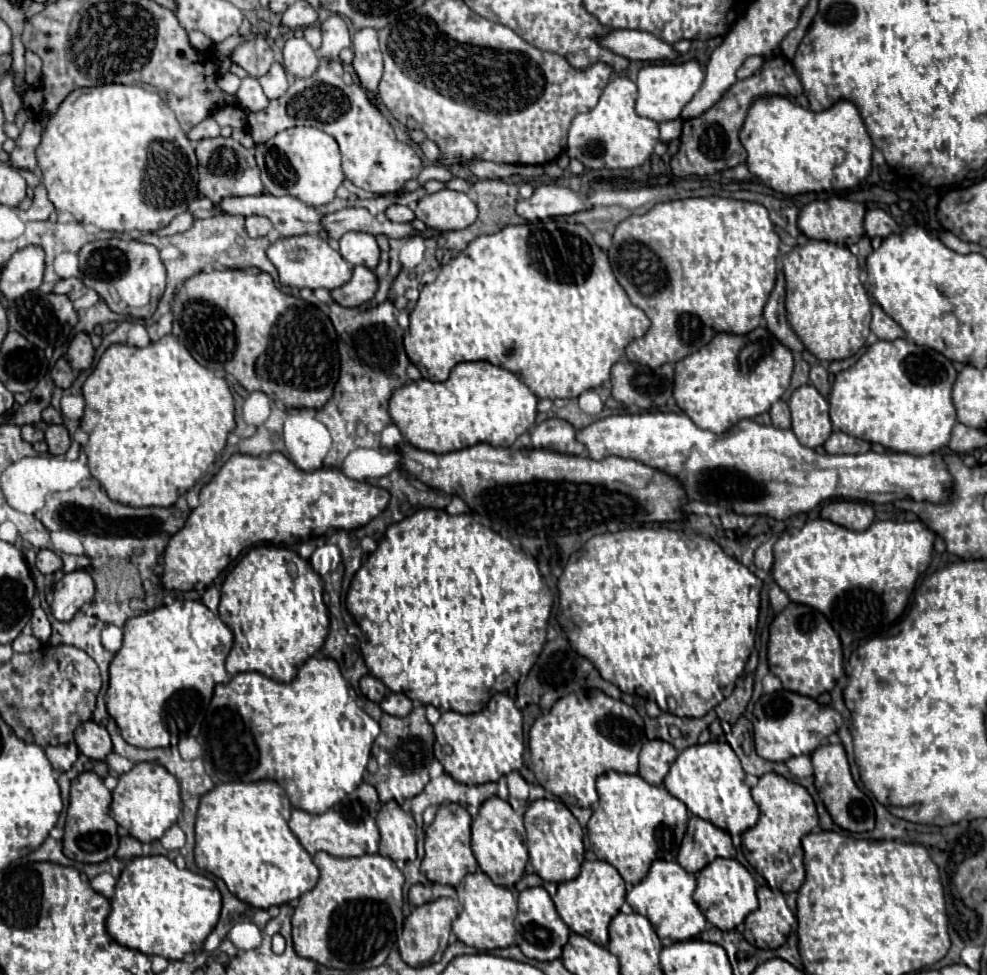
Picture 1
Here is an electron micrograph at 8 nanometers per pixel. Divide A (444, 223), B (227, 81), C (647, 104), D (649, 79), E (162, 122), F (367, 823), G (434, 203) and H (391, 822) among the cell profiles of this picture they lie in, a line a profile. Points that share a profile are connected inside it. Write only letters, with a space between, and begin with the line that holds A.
A G
B
C D
E
F
H

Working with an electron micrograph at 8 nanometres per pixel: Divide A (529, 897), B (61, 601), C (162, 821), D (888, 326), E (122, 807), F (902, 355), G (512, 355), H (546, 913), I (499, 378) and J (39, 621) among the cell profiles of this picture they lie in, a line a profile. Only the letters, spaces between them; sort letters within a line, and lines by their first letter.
A H
B
C E
D
F
G
I
J

